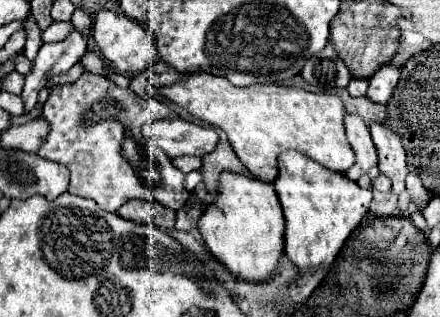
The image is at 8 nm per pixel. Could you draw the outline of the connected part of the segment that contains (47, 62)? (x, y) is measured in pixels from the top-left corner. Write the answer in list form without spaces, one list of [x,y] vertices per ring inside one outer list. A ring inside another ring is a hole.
[[[73,31],[65,41],[61,43],[47,43],[39,49],[37,59],[33,61],[33,71],[25,77],[25,87],[21,93],[25,113],[31,113],[37,103],[37,93],[45,87],[47,79],[51,75],[67,73],[79,57],[87,51],[87,39],[81,37],[77,31]]]

